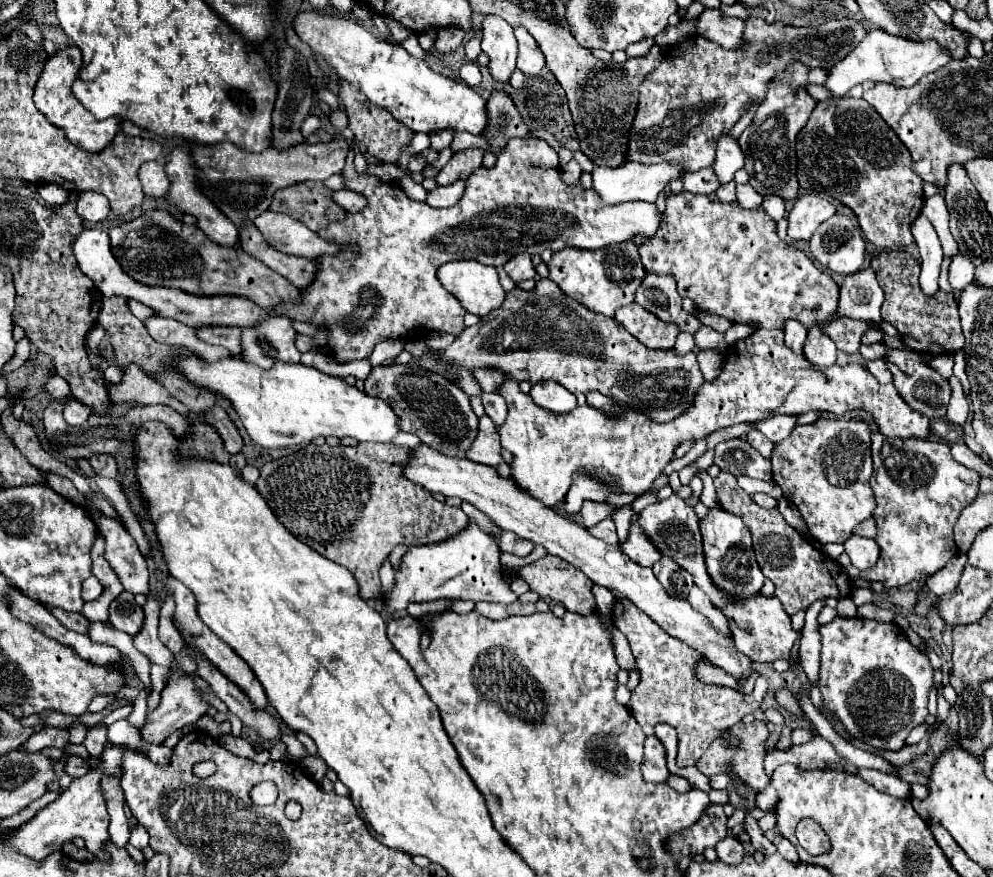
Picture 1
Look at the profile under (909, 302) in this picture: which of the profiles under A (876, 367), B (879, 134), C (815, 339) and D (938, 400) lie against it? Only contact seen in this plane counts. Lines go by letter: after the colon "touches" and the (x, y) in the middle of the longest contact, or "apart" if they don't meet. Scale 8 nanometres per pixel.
A: apart
B: touches (890, 249)
C: apart
D: touches (918, 353)

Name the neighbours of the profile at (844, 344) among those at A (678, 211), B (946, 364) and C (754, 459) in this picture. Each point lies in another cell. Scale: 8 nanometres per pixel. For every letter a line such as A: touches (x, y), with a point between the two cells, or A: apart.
A: touches (830, 322)
B: apart
C: apart

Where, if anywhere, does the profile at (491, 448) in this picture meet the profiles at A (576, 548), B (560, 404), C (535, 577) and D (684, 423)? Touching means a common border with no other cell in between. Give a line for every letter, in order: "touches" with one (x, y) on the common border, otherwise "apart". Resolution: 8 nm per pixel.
A: touches (489, 465)
B: apart
C: apart
D: touches (499, 437)

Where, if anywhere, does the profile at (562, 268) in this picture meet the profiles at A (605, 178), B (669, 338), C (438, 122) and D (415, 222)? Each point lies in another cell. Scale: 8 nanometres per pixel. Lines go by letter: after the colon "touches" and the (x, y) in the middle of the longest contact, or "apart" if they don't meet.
A: apart
B: touches (622, 306)
C: apart
D: touches (595, 248)

